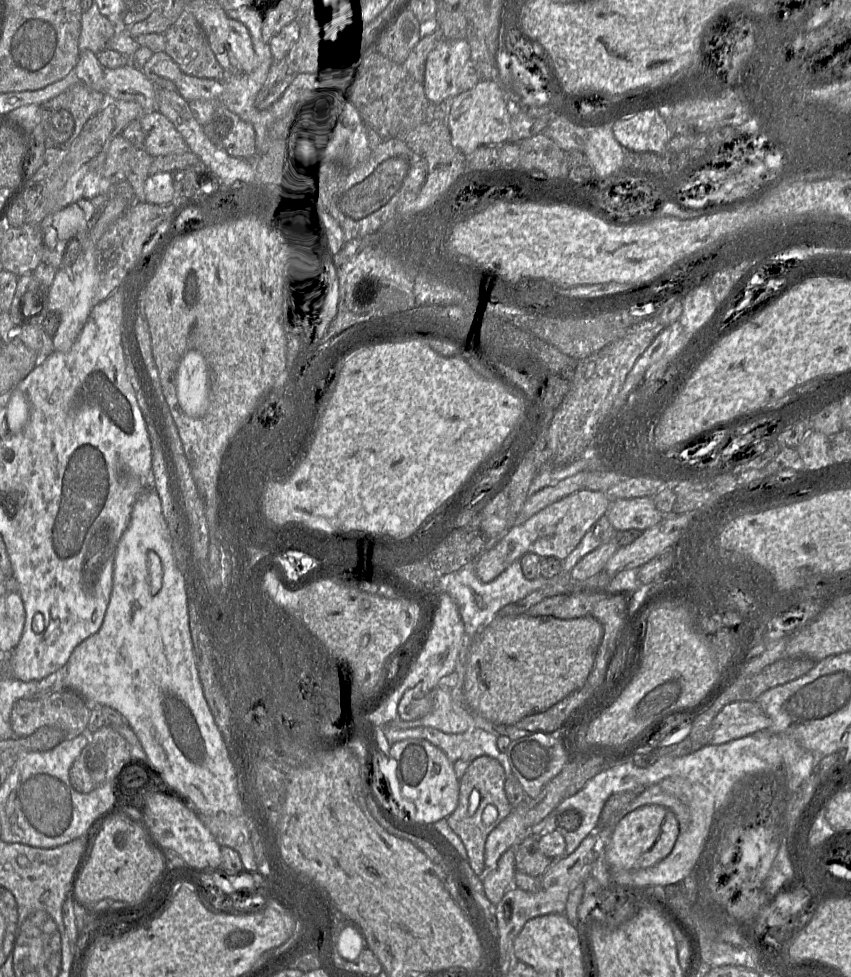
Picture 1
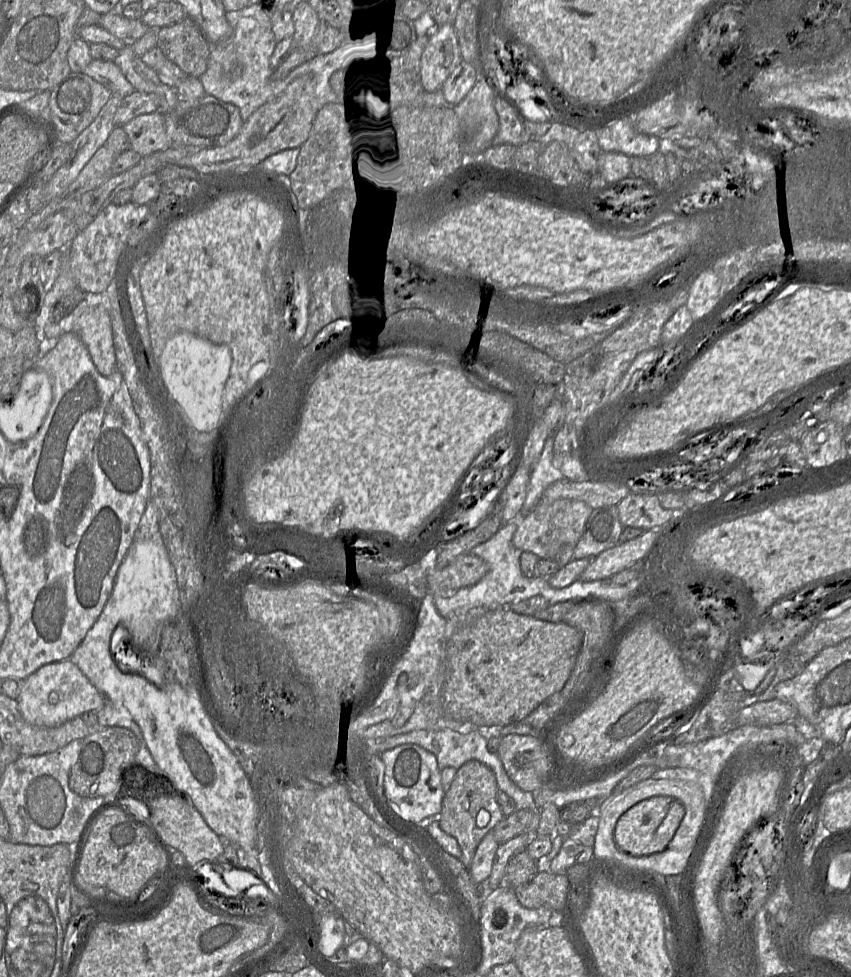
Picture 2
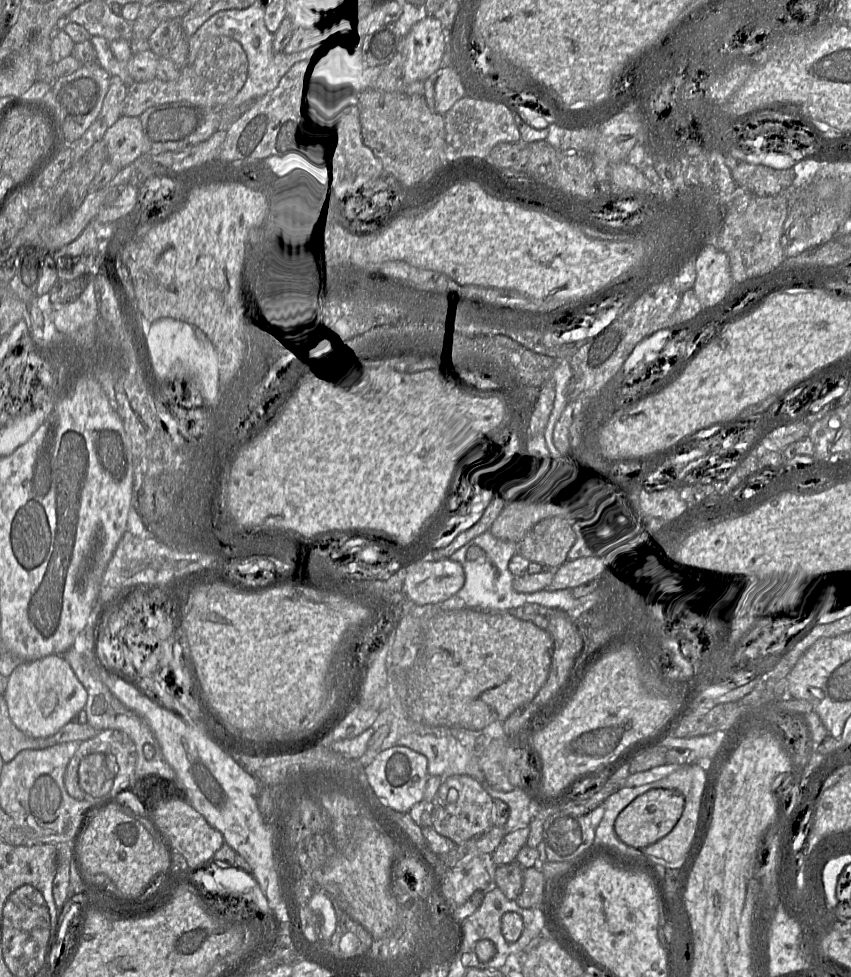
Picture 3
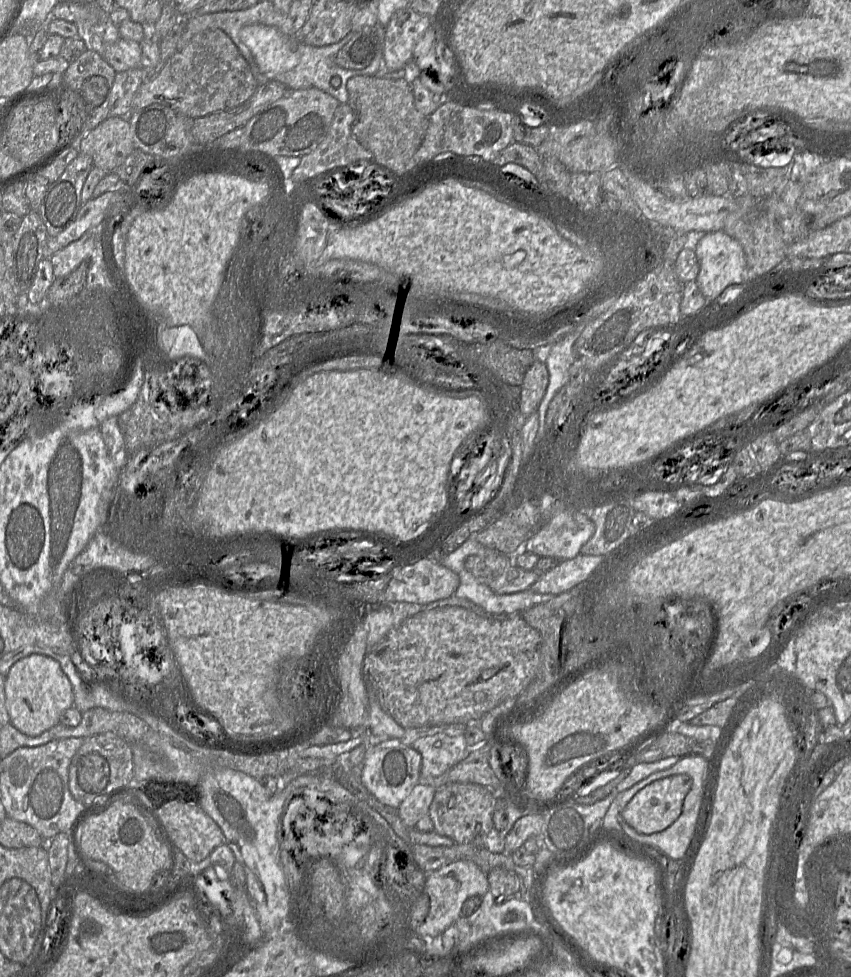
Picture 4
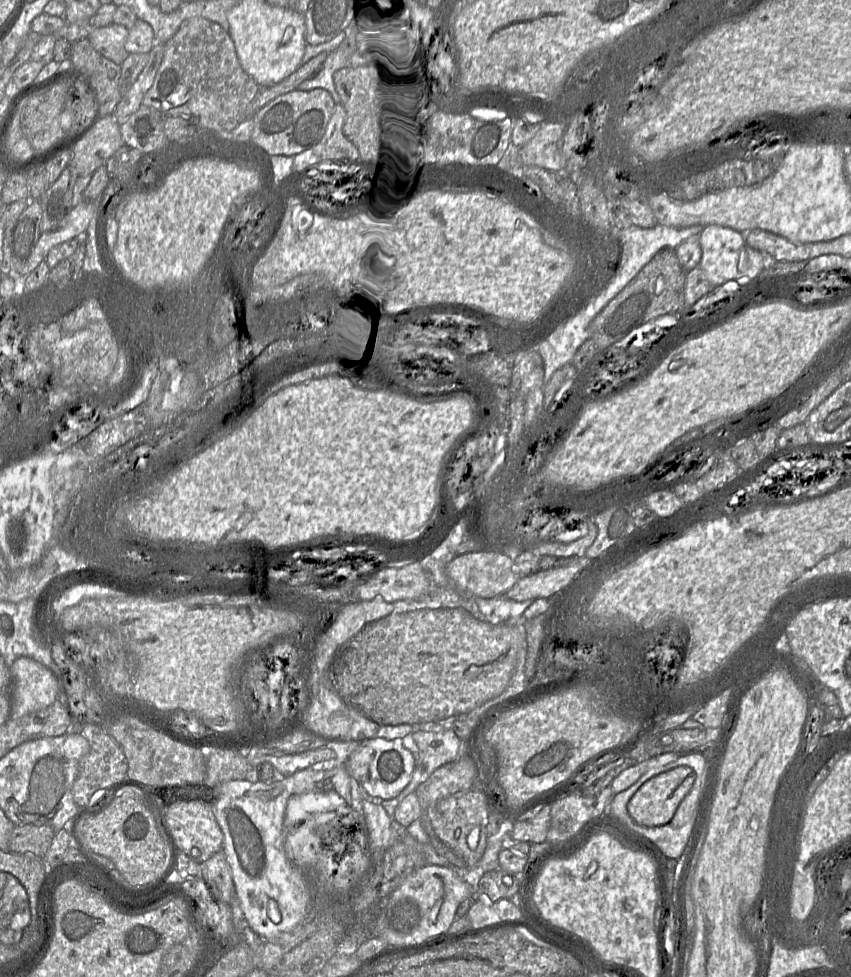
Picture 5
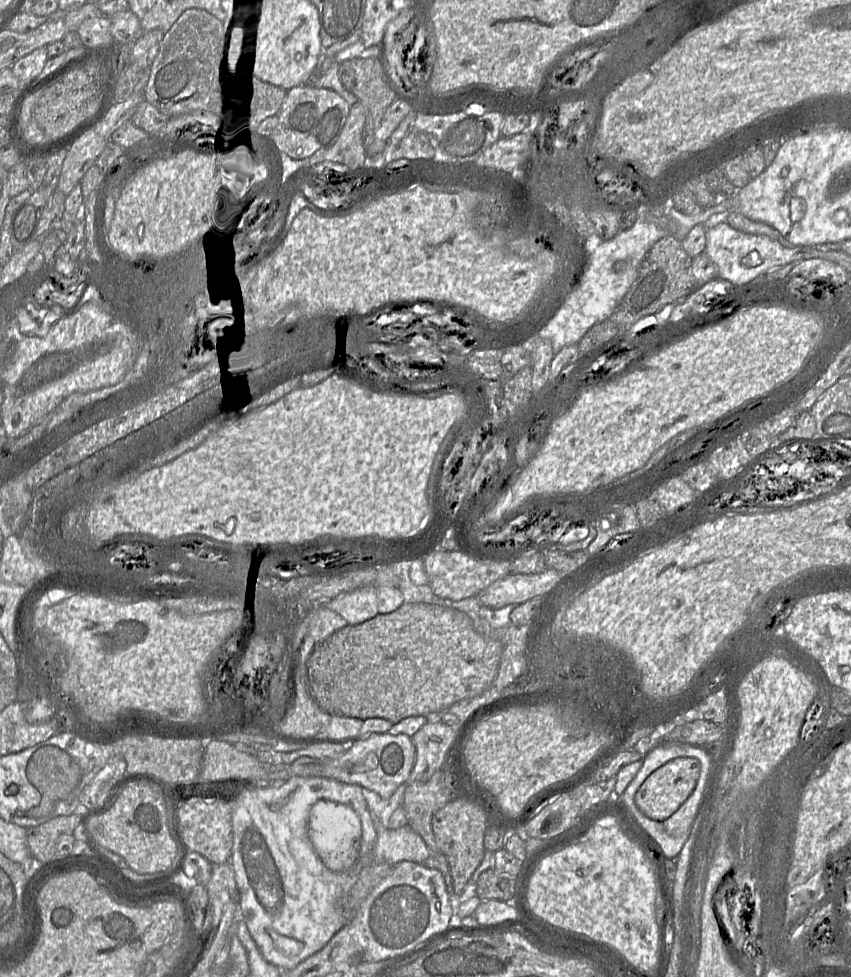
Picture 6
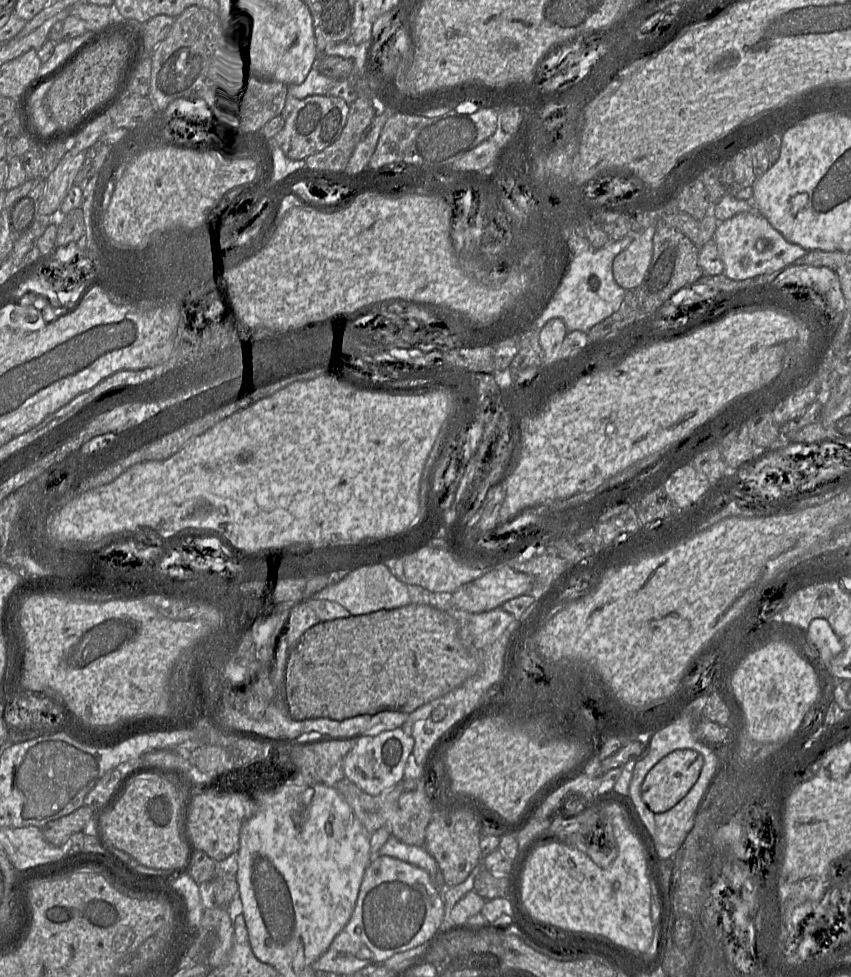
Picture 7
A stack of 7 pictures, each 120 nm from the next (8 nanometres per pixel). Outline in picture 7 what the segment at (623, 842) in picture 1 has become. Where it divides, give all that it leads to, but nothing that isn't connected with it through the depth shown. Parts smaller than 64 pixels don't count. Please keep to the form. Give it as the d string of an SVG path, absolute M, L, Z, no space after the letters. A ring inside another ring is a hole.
M677 749L662 758L646 775L641 785L641 796L655 814L674 807L694 786L704 763L703 756L693 749Z

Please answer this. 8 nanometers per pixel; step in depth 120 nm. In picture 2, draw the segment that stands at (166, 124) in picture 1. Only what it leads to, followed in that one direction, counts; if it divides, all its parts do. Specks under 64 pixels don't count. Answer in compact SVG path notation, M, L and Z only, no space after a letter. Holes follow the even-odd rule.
M161 112L137 116L122 128L128 136L130 149L142 157L166 150L173 145L166 134L164 116Z

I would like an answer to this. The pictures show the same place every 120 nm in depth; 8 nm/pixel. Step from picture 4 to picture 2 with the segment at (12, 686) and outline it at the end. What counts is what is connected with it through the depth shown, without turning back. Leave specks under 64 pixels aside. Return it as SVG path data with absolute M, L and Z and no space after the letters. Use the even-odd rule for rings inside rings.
M71 659L45 664L22 680L16 700L26 722L45 727L56 727L80 717L83 713L98 711L104 706L104 695Z

